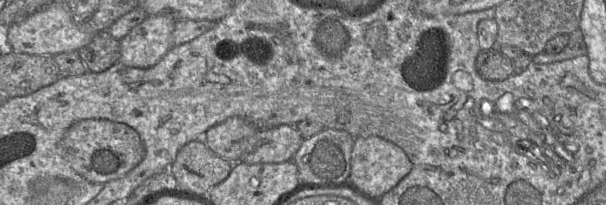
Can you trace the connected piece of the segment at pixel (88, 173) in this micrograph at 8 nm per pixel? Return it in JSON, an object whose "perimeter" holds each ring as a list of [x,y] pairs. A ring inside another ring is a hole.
{"perimeter":[[[87,119],[73,124],[63,137],[59,150],[85,181],[101,186],[124,177],[144,157],[144,145],[133,128],[104,119]]]}

